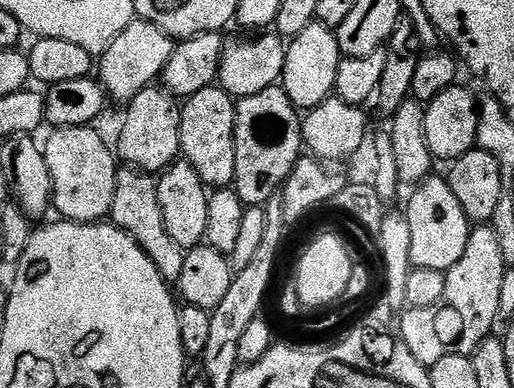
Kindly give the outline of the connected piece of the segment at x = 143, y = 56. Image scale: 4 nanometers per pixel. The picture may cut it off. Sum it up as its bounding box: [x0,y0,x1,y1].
[99,17,174,105]

